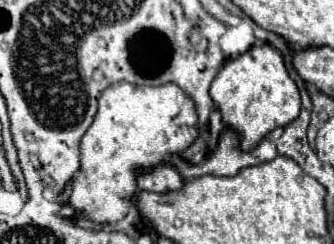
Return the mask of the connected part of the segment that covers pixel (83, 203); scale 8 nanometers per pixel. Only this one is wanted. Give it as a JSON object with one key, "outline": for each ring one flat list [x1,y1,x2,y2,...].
{"outline":[[116,82,108,86,102,96,98,98,98,112,94,116,94,122,86,130,80,142,80,170,76,178,72,180,72,194,68,204,80,214,82,218,88,218,96,224,108,224,118,222,124,218,130,208,136,202,136,178,140,170,152,170,156,164,166,162,166,156,178,156,188,146,196,142,200,136,200,124,196,106,190,96,186,96,178,84,166,82,160,86,140,86,130,82]]}

